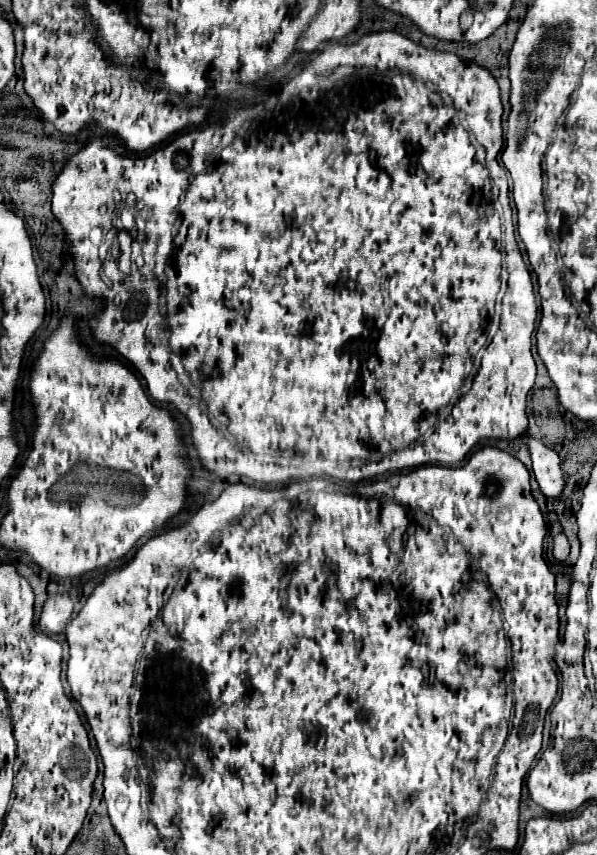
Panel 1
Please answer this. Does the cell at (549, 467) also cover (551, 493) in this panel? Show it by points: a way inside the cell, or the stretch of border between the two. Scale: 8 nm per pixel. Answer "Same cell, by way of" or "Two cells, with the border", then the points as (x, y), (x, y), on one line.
Same cell, by way of (559, 479)

